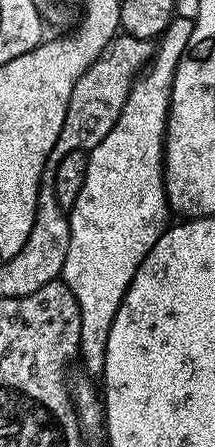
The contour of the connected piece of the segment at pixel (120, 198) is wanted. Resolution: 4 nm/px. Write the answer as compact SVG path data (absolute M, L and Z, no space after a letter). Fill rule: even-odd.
M175 16L174 22L166 28L164 36L157 42L152 64L135 81L132 91L124 103L124 111L120 111L120 119L116 119L112 131L108 131L108 135L104 135L102 142L95 149L89 150L88 175L84 175L84 187L80 187L80 196L77 197L74 206L68 210L70 238L68 239L68 255L64 259L61 280L65 281L67 287L72 291L72 295L76 295L76 303L80 303L80 343L78 344L78 352L80 354L80 362L82 361L87 369L85 369L85 372L94 379L101 378L104 371L104 355L108 351L108 331L112 331L112 323L116 319L116 311L120 311L120 303L124 299L126 292L130 290L130 284L140 267L140 263L144 263L148 251L152 251L152 247L158 242L160 235L166 232L168 222L171 220L169 217L172 217L170 204L166 201L166 120L168 119L168 111L170 110L170 88L174 82L176 67L188 47L188 39L192 39L193 30L193 20L179 16Z

